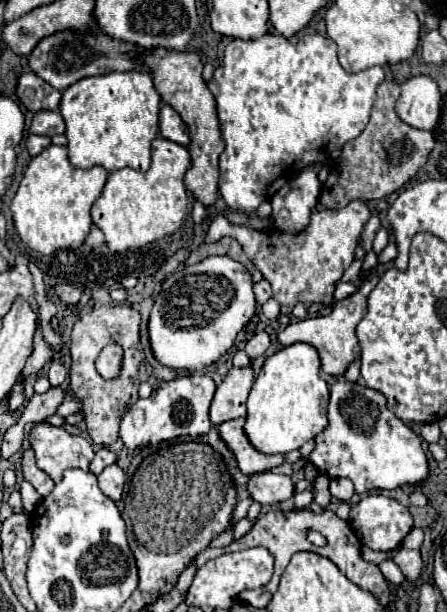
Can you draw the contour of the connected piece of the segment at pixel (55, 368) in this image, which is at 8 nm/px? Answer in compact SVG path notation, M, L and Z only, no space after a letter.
M56 360L56 362L50 364L48 378L50 378L50 384L52 384L52 386L60 386L60 384L66 380L66 368L62 366L60 360Z

